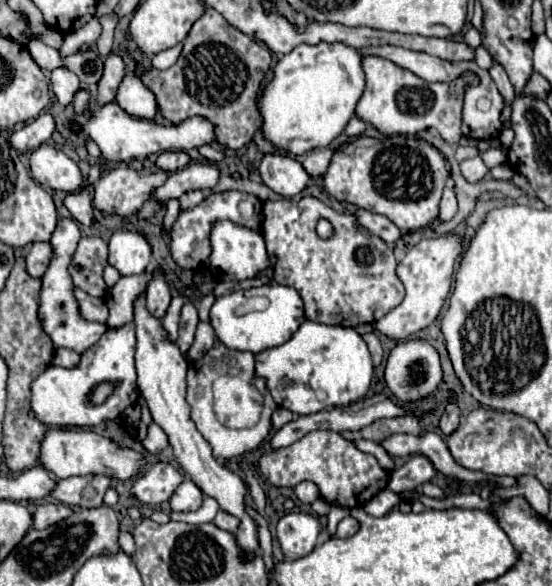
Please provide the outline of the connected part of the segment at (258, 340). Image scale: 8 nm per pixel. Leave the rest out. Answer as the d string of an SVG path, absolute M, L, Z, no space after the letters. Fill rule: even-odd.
M264 284L260 288L250 288L250 290L238 290L230 292L226 296L216 298L210 310L210 324L218 336L218 340L228 346L230 350L248 350L252 354L260 354L268 348L280 346L292 338L292 334L300 328L304 322L304 304L294 288L282 286L282 284ZM250 296L266 296L270 300L268 308L262 312L252 312L246 316L234 316L234 308L244 304Z

